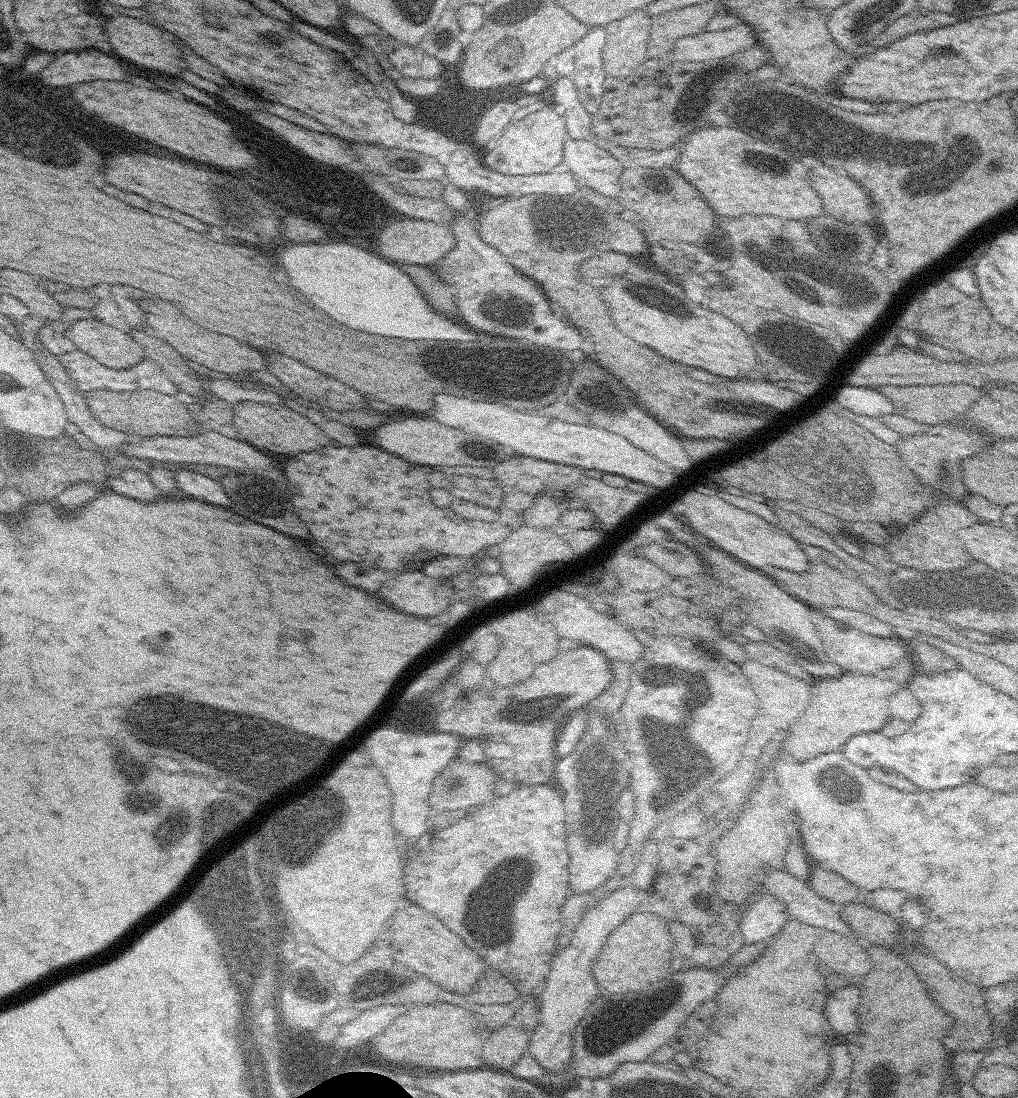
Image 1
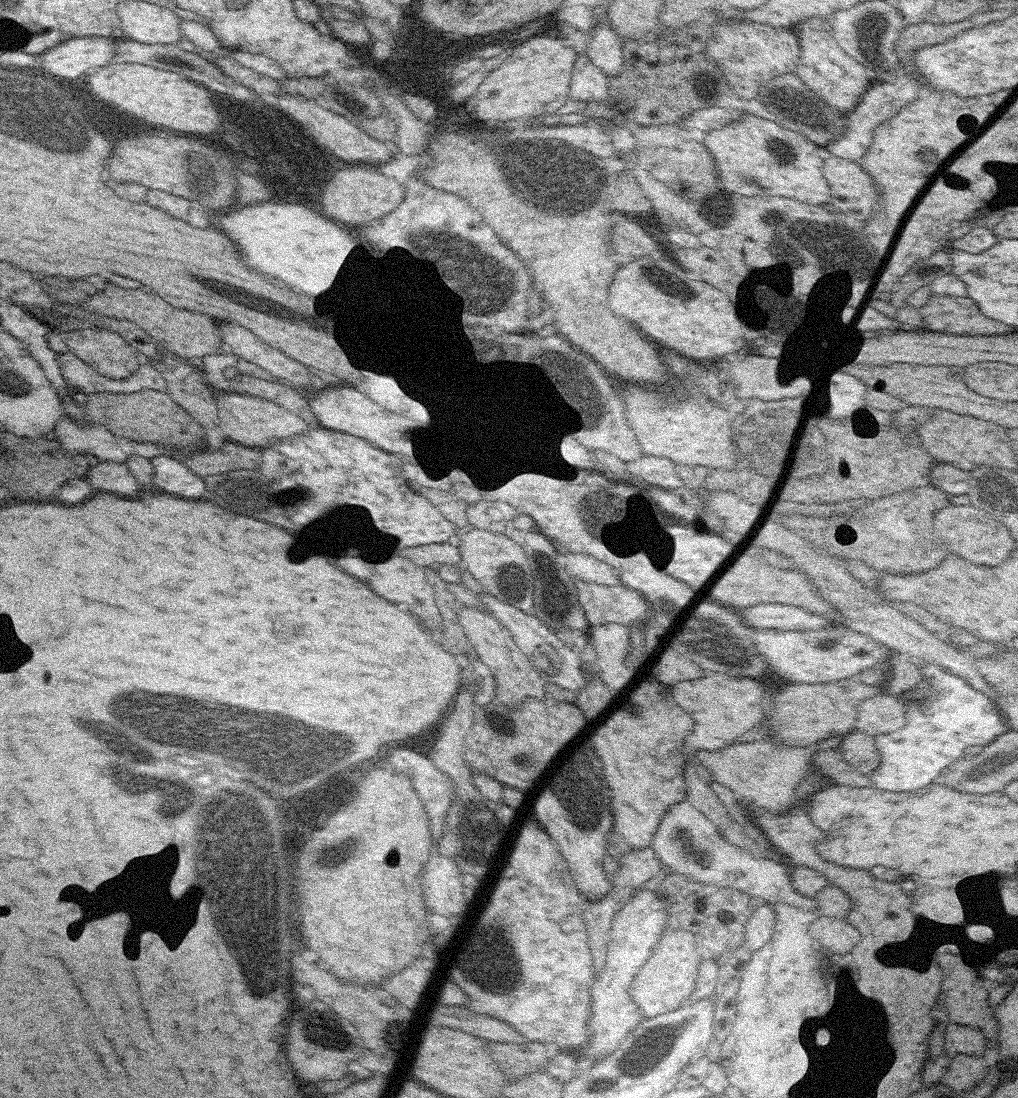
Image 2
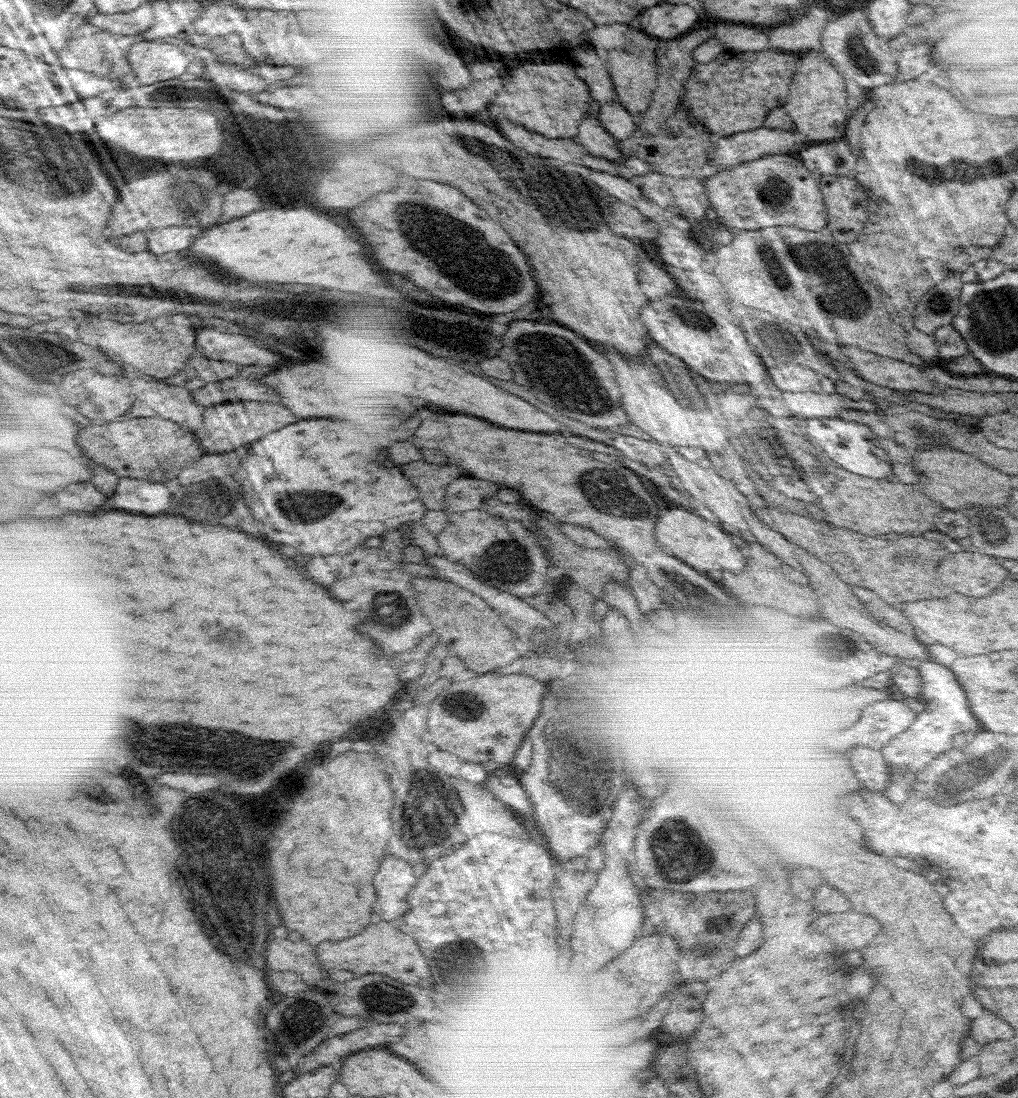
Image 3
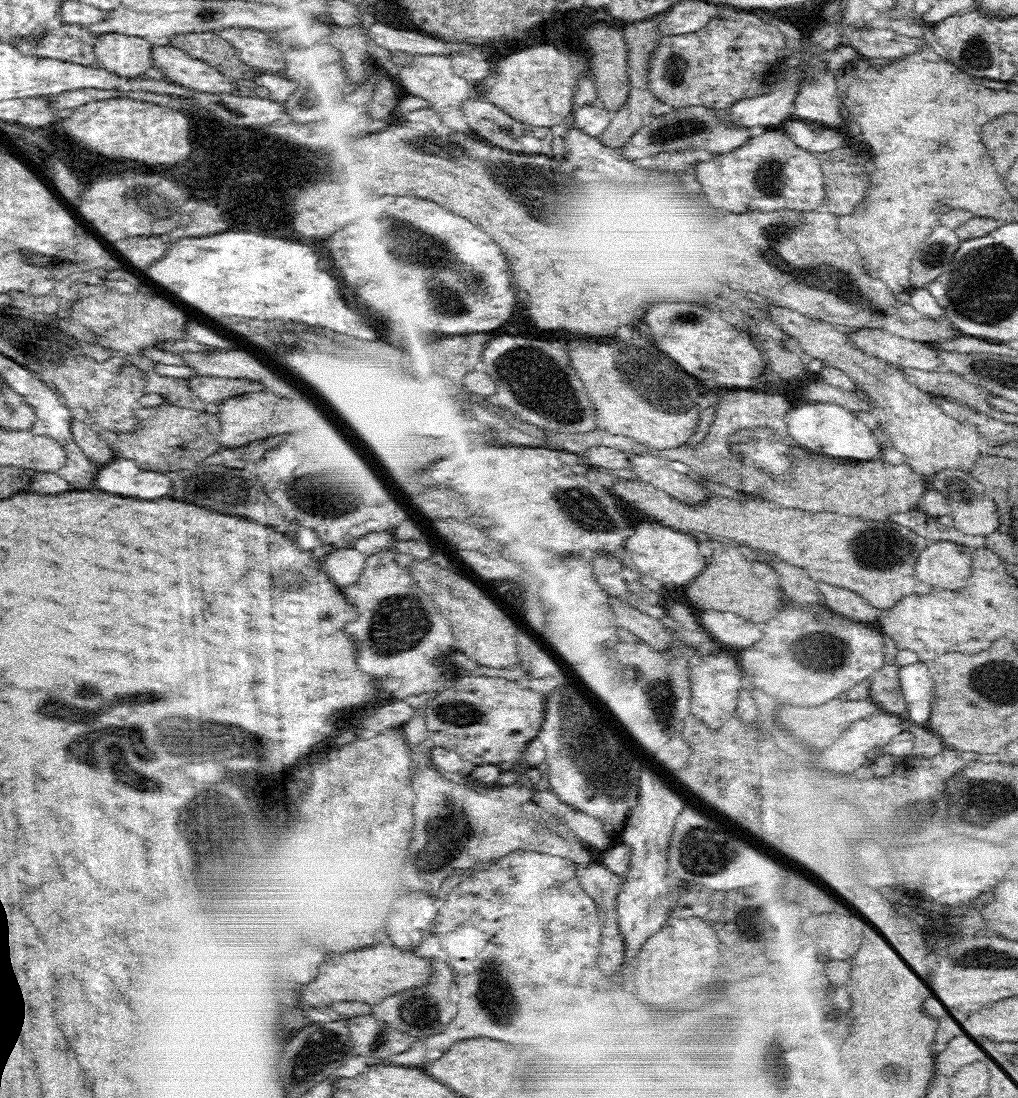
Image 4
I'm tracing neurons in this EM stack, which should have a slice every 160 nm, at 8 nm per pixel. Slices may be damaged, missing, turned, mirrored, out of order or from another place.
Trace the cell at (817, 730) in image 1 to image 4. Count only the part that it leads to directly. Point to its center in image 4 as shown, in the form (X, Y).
(821, 727)

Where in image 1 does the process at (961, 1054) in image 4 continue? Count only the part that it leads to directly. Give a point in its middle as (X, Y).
(996, 1081)

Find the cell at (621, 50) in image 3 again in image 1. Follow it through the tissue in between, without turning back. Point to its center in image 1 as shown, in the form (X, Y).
(625, 48)

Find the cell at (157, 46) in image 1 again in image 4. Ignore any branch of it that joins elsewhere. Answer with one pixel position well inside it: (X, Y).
(128, 56)

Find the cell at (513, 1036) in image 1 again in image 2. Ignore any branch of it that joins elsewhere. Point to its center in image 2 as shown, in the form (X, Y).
(540, 1093)

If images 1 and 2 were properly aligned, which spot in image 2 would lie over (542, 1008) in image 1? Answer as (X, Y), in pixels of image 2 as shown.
(581, 1042)

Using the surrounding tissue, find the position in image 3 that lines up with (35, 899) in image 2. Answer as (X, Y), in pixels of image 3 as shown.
(35, 926)

